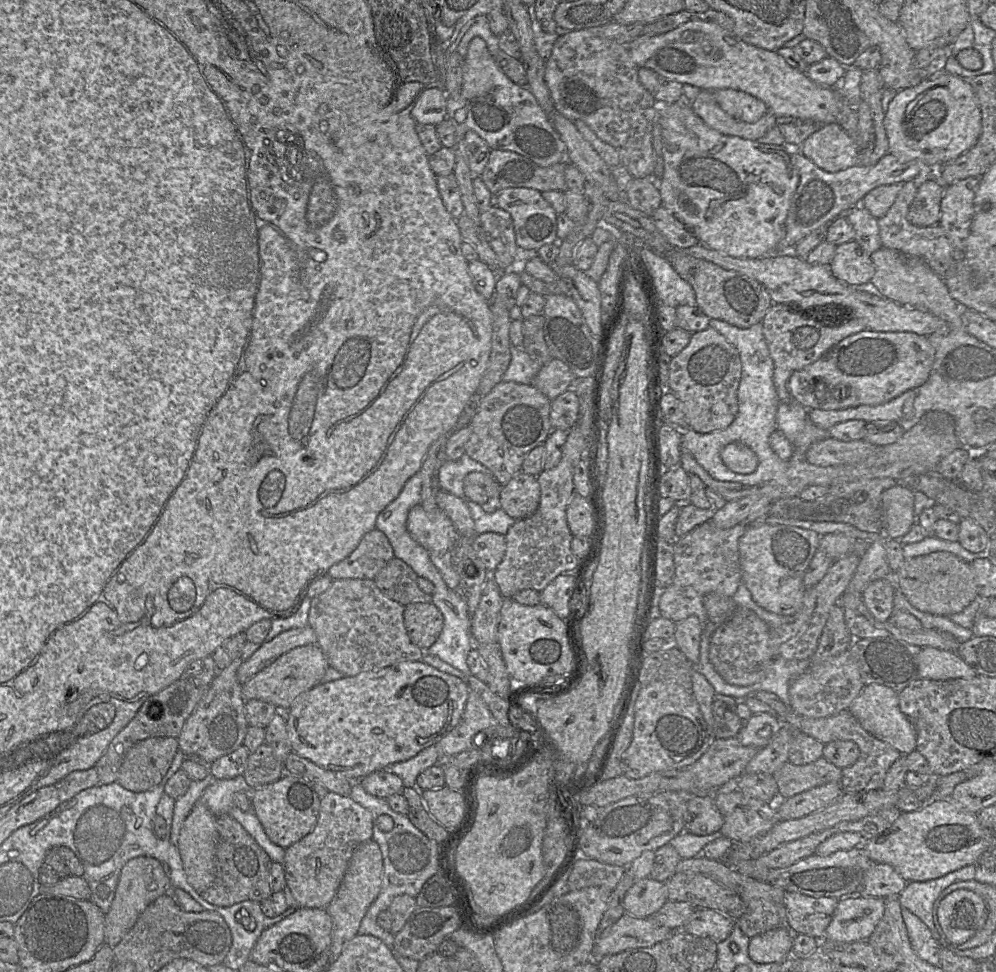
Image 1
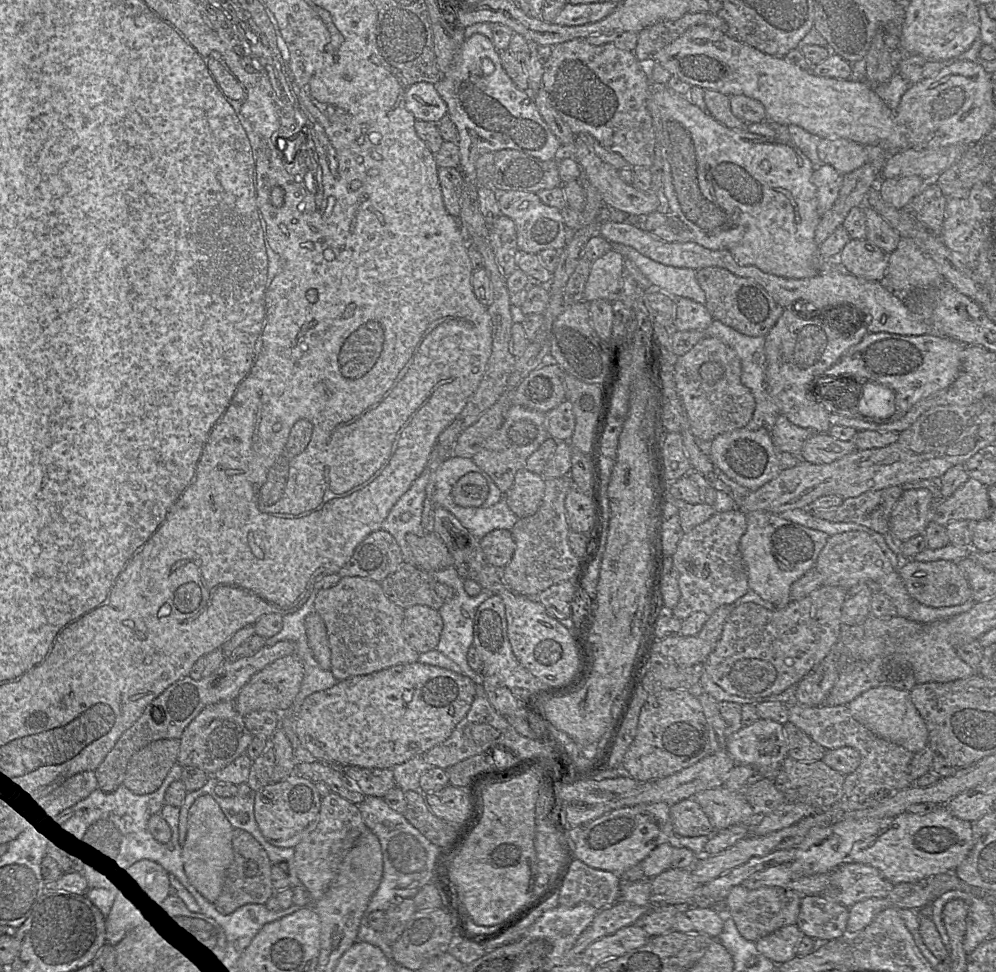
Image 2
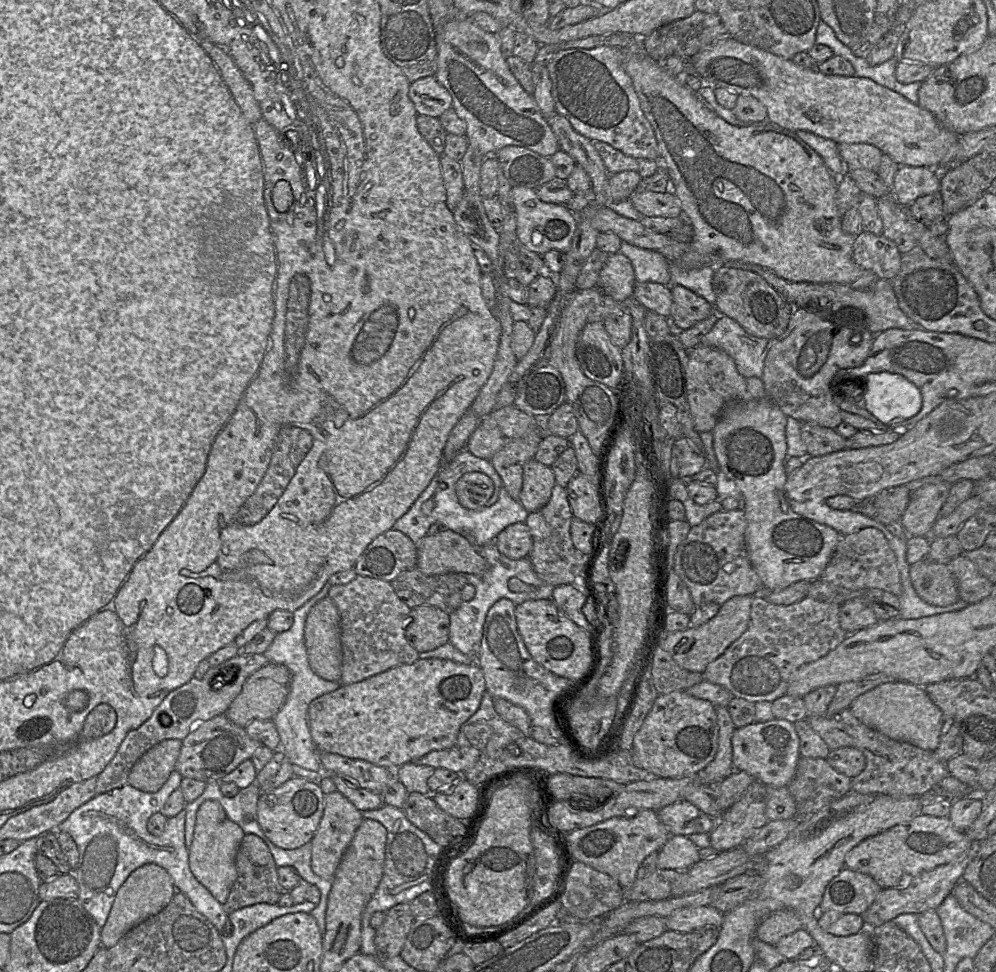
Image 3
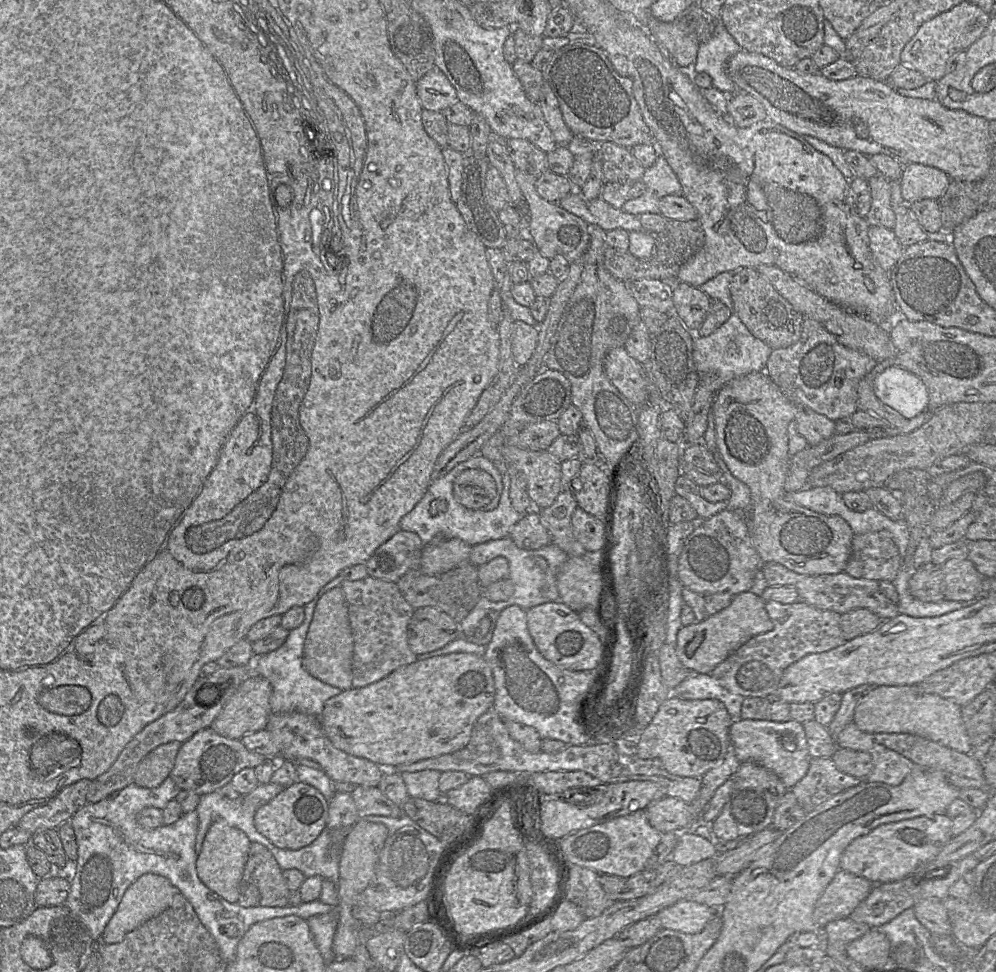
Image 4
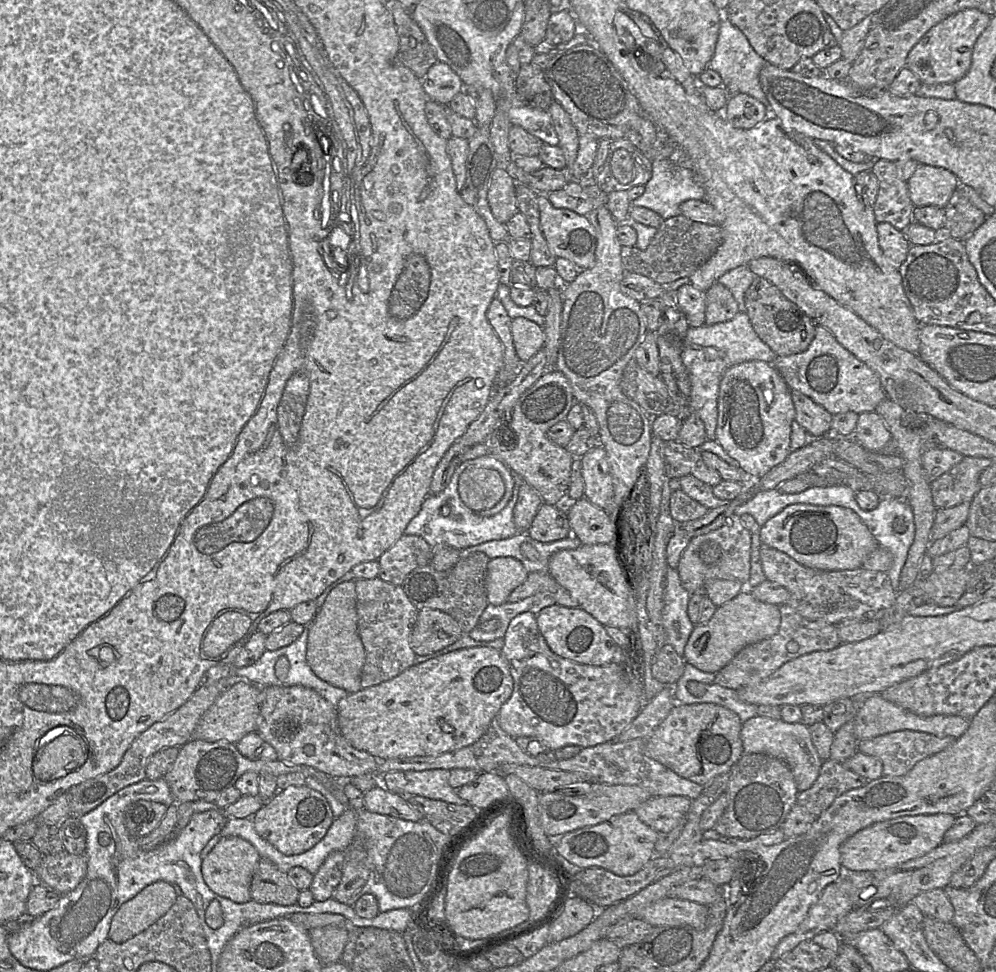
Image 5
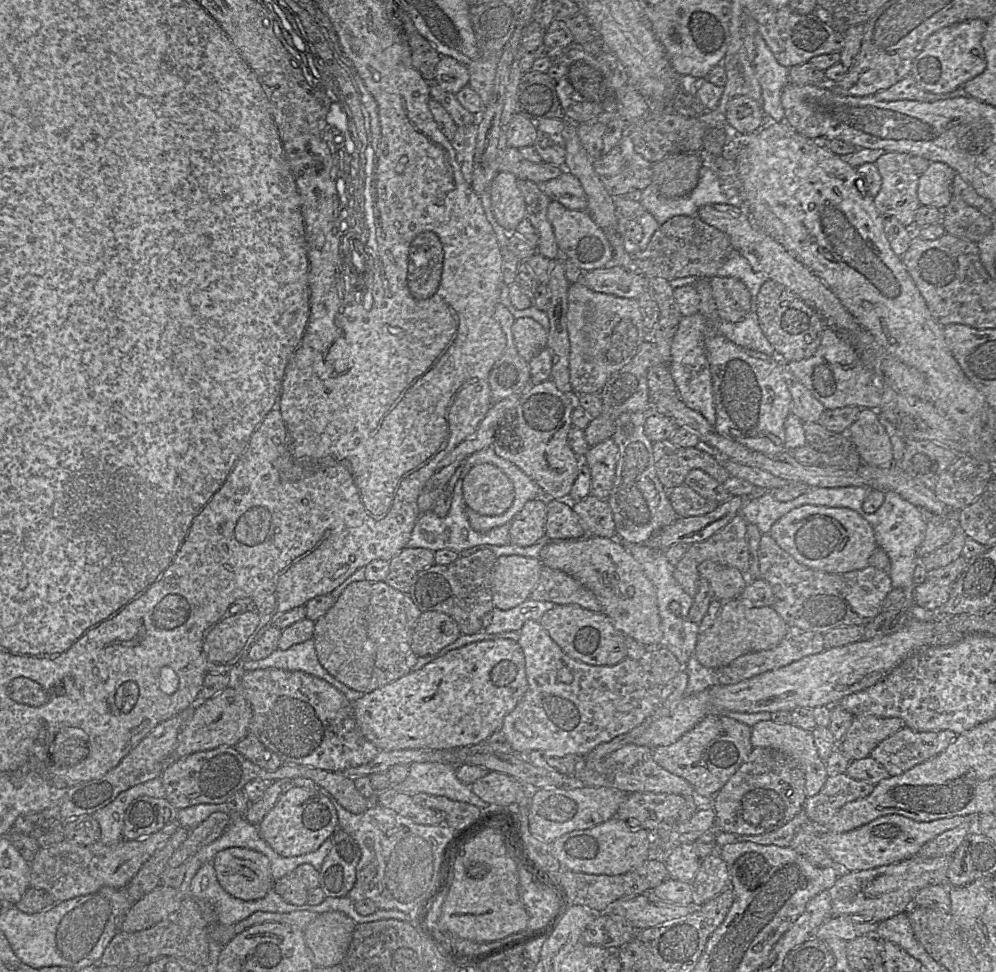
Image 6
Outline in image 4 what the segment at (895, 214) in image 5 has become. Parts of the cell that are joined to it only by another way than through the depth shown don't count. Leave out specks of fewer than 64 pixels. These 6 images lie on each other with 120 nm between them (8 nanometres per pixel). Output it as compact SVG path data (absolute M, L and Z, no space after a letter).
M878 172L868 182L872 196L871 208L865 217L868 224L893 230L896 216L891 206L891 181Z

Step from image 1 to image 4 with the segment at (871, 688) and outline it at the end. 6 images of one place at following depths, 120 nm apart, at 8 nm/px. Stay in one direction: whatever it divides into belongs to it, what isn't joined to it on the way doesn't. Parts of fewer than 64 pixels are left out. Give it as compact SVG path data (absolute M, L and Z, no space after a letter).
M916 685L874 687L857 704L853 722L868 733L908 733L959 752L969 753L972 749L961 716L961 706L936 694L923 693Z

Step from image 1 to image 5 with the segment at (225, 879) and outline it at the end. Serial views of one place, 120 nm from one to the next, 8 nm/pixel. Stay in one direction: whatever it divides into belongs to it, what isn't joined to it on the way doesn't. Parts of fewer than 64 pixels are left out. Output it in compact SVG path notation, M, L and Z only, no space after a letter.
M267 859L259 860L251 880L251 900L288 906L297 904L299 893L287 873L281 872Z

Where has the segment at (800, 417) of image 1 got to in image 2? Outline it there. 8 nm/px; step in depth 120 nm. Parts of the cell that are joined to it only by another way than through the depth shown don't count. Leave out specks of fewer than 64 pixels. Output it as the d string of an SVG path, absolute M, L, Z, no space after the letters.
M778 413L770 433L778 452L789 452L799 462L803 460L802 445L804 441L817 432L810 428L797 426Z

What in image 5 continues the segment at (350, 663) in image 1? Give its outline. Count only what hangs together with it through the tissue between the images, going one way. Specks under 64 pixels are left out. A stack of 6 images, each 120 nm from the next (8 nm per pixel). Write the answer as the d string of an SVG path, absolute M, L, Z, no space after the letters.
M353 579L357 594L358 633L365 650L360 686L362 689L391 680L412 665L416 654L409 644L409 636L417 619L418 609L402 587L373 579Z

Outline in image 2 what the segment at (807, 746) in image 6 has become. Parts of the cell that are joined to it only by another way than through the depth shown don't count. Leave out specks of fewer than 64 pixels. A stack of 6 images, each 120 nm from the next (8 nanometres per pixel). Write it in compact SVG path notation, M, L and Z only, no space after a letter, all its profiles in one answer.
M759 718L749 726L727 737L726 750L736 765L745 765L753 768L760 777L774 780L782 762L788 757L788 743L783 724Z

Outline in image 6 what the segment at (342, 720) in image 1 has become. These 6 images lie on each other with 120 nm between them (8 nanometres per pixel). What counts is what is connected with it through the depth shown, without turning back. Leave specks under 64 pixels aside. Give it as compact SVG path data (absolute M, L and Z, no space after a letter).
M484 640L451 650L420 670L363 694L352 706L359 730L379 751L457 750L478 744L499 731L505 716L515 708L526 690L525 658L518 642Z

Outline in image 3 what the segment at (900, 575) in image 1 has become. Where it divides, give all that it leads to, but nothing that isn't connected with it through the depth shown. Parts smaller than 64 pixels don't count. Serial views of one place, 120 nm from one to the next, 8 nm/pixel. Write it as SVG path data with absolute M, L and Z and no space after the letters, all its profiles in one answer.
M922 561L910 565L909 576L917 595L934 606L948 606L959 600L956 579L947 564Z

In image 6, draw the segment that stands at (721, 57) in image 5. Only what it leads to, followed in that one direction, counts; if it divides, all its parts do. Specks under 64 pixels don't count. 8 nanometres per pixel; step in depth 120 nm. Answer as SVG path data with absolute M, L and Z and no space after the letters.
M759 33L755 36L755 58L753 66L761 86L761 106L766 118L772 122L785 121L785 112L781 104L781 94L784 87L790 83L789 70L791 68L778 63Z

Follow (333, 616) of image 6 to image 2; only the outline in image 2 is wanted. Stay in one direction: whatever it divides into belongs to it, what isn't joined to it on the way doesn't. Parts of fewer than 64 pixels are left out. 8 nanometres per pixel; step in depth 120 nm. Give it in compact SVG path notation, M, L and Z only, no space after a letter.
M312 611L305 618L308 645L318 665L324 670L331 669L331 650L327 629L321 616Z

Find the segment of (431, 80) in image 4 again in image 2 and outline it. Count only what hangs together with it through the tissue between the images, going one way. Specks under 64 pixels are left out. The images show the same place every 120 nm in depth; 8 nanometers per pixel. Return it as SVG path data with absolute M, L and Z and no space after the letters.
M417 82L407 87L405 107L415 119L422 121L437 122L447 114L447 104L429 82Z

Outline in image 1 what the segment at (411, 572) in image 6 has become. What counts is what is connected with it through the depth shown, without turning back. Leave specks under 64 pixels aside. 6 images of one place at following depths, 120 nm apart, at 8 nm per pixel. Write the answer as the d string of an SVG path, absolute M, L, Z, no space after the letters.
M374 528L367 532L351 554L332 565L328 571L333 580L341 578L374 579L385 564L394 557L387 536Z

